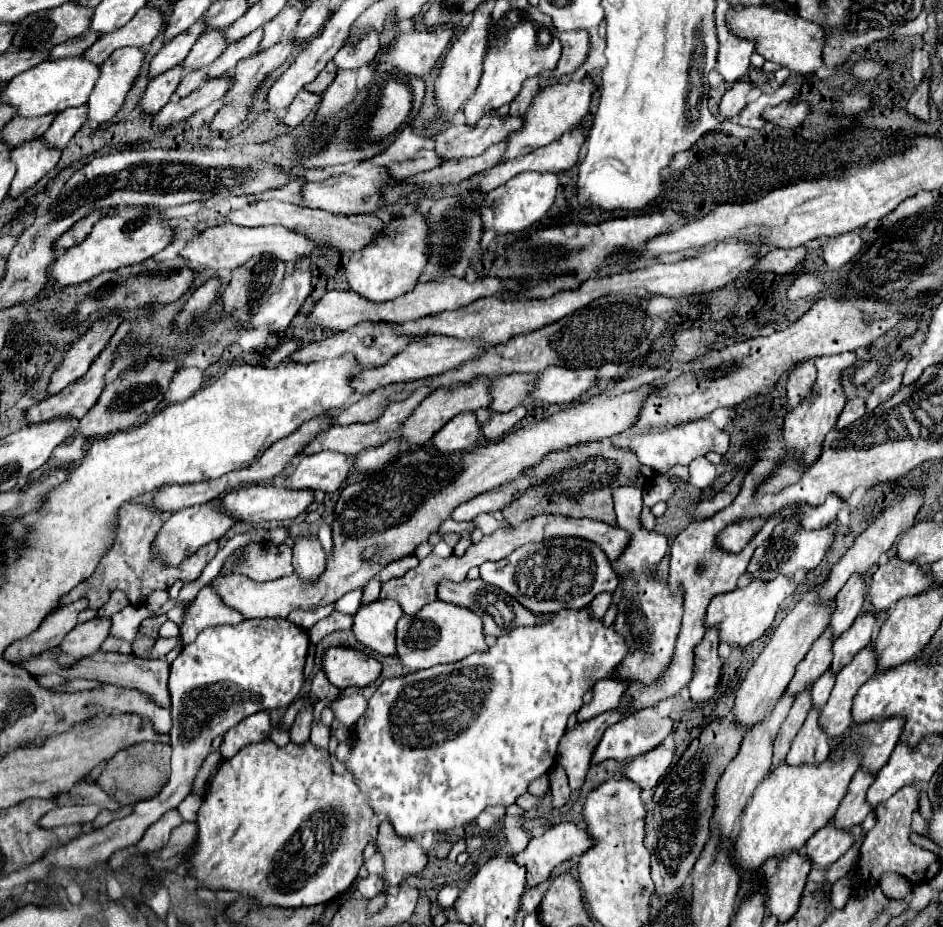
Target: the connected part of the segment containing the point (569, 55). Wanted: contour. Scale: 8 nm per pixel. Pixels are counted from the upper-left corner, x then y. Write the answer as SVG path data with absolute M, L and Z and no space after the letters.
M574 30L574 32L558 32L556 34L564 46L562 50L562 58L558 62L558 66L552 72L542 72L540 74L540 84L542 88L546 86L544 80L556 76L556 80L560 80L560 76L572 74L576 72L576 68L580 68L590 52L590 36L586 30Z

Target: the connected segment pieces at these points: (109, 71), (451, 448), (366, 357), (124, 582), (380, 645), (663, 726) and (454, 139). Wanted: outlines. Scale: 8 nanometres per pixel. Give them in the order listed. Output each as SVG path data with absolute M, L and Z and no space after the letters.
M120 48L100 66L100 78L88 98L88 120L96 124L106 124L120 110L128 90L132 88L140 66L144 60L144 50L140 48Z
M464 412L454 416L442 430L438 430L430 444L438 452L462 452L472 450L476 438L480 434L480 428L476 424L476 418L472 412Z
M364 322L364 324L356 324L354 328L348 328L344 332L336 332L334 336L330 336L326 340L318 340L318 342L312 342L312 344L296 350L292 354L292 360L308 364L308 362L324 360L324 358L338 358L344 352L354 352L358 362L364 364L364 368L372 368L372 366L386 364L392 356L396 356L396 352L400 352L400 348L404 348L404 344L408 344L412 340L416 340L416 336L396 336L396 332L392 332L392 324Z
M126 502L124 506L120 506L118 510L118 524L116 524L116 538L114 538L114 544L108 548L108 552L100 558L100 562L94 571L94 574L88 579L81 582L78 586L72 589L72 592L68 592L66 596L60 598L60 606L66 606L68 602L76 602L80 598L86 598L88 600L88 608L94 608L98 610L100 606L104 606L110 598L110 592L116 588L116 590L122 590L128 598L130 604L134 606L142 606L146 604L146 598L152 590L168 590L178 578L182 578L184 582L192 582L196 580L196 576L200 576L202 568L214 558L214 554L218 552L218 542L212 542L204 548L200 548L196 554L188 556L180 566L176 568L170 568L170 566L160 566L156 560L154 560L154 554L152 554L152 542L154 542L154 536L156 532L160 530L162 526L162 516L160 512L144 506L144 504L130 504Z
M376 600L360 606L354 614L352 632L360 644L382 654L396 656L396 624L402 618L402 608L396 600Z
M644 708L640 712L634 712L628 718L624 718L622 722L612 724L604 732L600 744L596 746L596 750L592 754L592 764L600 764L600 762L604 762L608 758L616 758L616 760L636 758L636 756L640 756L640 754L656 748L658 744L662 744L664 738L670 732L672 732L672 720L670 718L660 718L658 712L656 712L656 708Z
M484 116L474 128L468 128L466 124L446 126L440 134L436 134L436 152L446 160L478 156L492 144L504 142L522 126L524 120L514 116Z

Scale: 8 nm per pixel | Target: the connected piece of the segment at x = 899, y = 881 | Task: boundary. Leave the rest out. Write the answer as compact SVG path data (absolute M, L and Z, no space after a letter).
M884 874L880 884L884 886L884 894L888 898L906 898L912 892L912 884L908 880L904 880L900 874Z

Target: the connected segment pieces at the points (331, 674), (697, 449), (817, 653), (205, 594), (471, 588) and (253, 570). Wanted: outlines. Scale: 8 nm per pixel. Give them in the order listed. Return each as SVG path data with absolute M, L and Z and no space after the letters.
M336 646L324 654L324 672L336 688L346 690L372 684L382 674L382 666L360 650Z
M696 420L696 422L688 422L682 424L678 428L668 428L664 432L648 432L648 434L640 434L640 436L632 436L628 432L616 434L610 438L610 442L614 446L620 448L630 448L638 454L638 460L646 466L652 466L654 470L666 474L670 472L674 466L688 466L694 458L698 456L706 456L708 452L718 452L718 454L726 454L728 450L728 434L724 430L718 430L710 420Z
M824 630L824 634L820 636L820 640L816 640L816 644L812 644L810 652L806 654L806 658L796 666L796 674L790 680L786 692L788 696L794 696L804 692L804 688L812 686L824 672L828 672L830 662L832 662L832 642L830 642L830 632Z
M204 586L200 590L200 594L196 596L196 600L192 602L192 606L184 614L184 620L180 626L180 636L182 636L182 642L188 644L208 626L238 624L242 620L244 620L244 616L240 612L226 608L216 591Z
M482 578L478 580L464 580L460 584L454 584L454 582L442 582L438 586L438 598L440 600L446 600L446 602L452 602L452 604L458 604L458 606L466 606L470 608L472 612L476 612L482 620L484 620L484 632L486 636L504 636L508 632L512 632L512 628L518 628L518 626L536 626L540 622L544 622L544 614L534 614L534 612L528 612L528 608L522 608L522 604L518 600L514 600L512 596L508 596L504 590L492 586L492 584L486 584Z
M274 542L242 546L226 558L222 572L242 574L246 578L252 578L254 582L268 582L282 576L290 576L294 574L292 548Z

